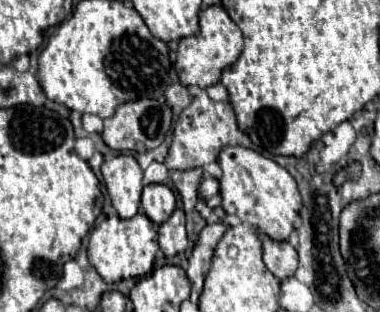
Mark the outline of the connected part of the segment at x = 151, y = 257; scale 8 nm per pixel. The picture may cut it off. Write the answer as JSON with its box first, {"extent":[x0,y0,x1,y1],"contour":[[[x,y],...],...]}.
{"extent":[88,212,158,282],"contour":[[[138,212],[128,220],[120,216],[108,216],[94,228],[88,244],[88,260],[106,282],[118,282],[122,278],[140,278],[148,274],[156,260],[156,252],[158,232],[154,228],[154,222],[144,212]]]}

